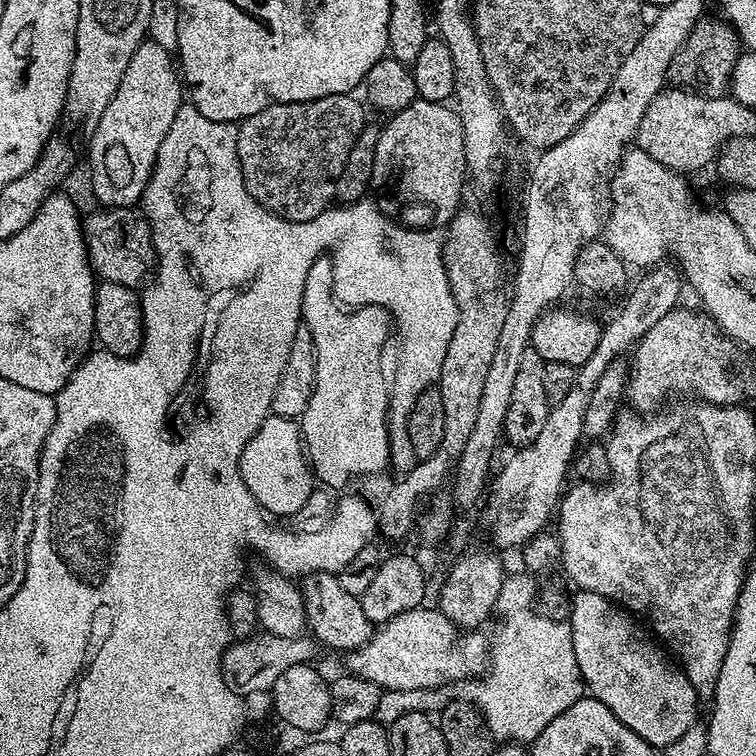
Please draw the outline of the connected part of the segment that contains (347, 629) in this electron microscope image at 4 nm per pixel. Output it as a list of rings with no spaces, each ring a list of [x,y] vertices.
[[[309,572],[299,581],[298,587],[304,599],[304,609],[308,619],[307,631],[317,641],[320,639],[326,647],[333,648],[341,654],[347,654],[372,639],[373,624],[368,621],[366,614],[362,614],[359,599],[346,594],[339,575],[331,572]]]

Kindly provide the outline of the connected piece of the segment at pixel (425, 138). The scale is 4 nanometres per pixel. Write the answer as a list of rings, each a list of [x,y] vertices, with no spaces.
[[[418,98],[387,120],[374,150],[370,192],[376,207],[389,218],[404,215],[417,230],[443,229],[461,211],[460,195],[468,171],[460,113],[447,103]]]

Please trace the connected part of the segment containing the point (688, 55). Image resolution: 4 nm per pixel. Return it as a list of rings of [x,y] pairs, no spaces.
[[[701,18],[670,62],[667,79],[706,96],[724,96],[732,83],[732,71],[742,51],[739,32],[723,18]]]

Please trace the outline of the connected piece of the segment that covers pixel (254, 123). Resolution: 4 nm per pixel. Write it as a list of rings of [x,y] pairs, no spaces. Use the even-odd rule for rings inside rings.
[[[334,94],[306,102],[274,102],[266,106],[266,110],[258,110],[258,114],[239,121],[236,139],[238,162],[242,166],[246,190],[250,190],[263,208],[283,220],[306,222],[322,214],[333,203],[336,180],[342,174],[342,166],[346,166],[346,158],[350,158],[350,146],[354,146],[366,123],[365,105],[360,105],[354,97],[352,94]]]

